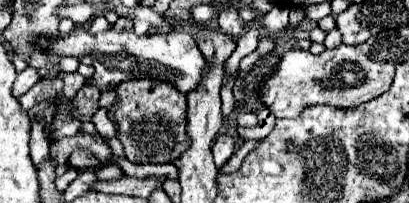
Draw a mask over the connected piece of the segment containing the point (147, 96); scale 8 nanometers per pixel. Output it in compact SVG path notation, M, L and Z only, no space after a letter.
M132 79L122 81L116 89L116 103L108 107L110 121L116 123L116 137L124 147L124 155L132 163L172 163L180 157L188 145L186 133L186 95L176 87L166 85L166 81L152 79Z

